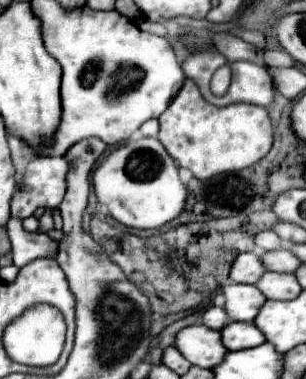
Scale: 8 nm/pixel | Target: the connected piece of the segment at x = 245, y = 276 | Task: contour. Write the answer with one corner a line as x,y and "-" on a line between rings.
242,253
236,257
230,269
230,279
234,283
256,283
264,273
264,265
260,263
260,255
256,253

